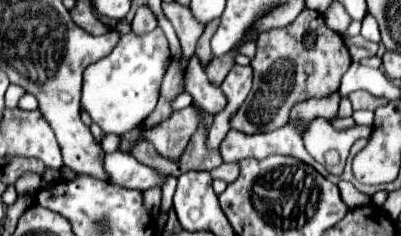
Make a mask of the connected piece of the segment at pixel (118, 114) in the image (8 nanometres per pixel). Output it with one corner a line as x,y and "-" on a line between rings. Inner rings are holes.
160,26
150,34
134,34
134,30
130,30
120,38
110,56
84,70
82,108
106,134
122,136
138,128
156,108
168,60
170,48

